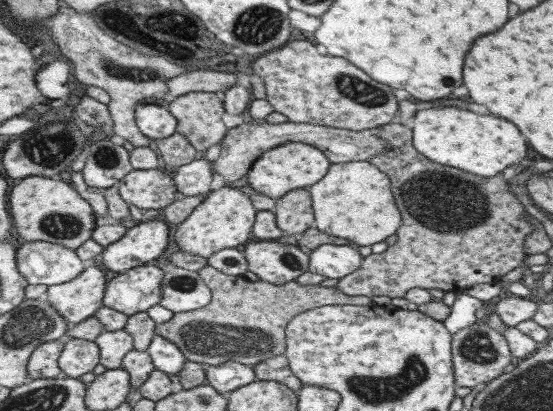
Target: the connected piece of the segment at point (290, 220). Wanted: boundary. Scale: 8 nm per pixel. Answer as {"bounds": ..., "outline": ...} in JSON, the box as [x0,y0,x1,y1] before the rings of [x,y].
{"bounds":[272,188,314,236],"outline":[[[307,188],[293,189],[274,200],[272,209],[277,228],[298,236],[314,224]]]}

